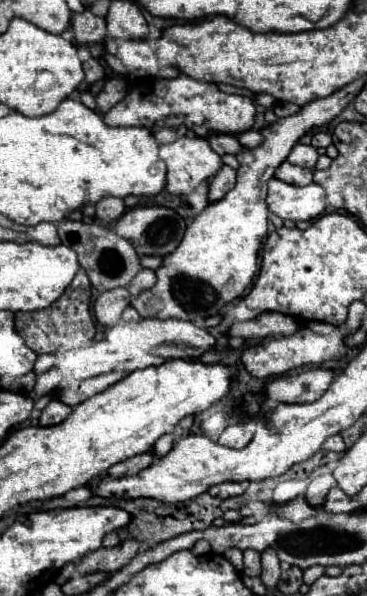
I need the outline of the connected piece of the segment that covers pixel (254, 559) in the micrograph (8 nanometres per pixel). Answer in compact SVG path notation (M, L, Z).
M244 549L244 575L256 577L260 575L260 553L254 553L254 549Z

